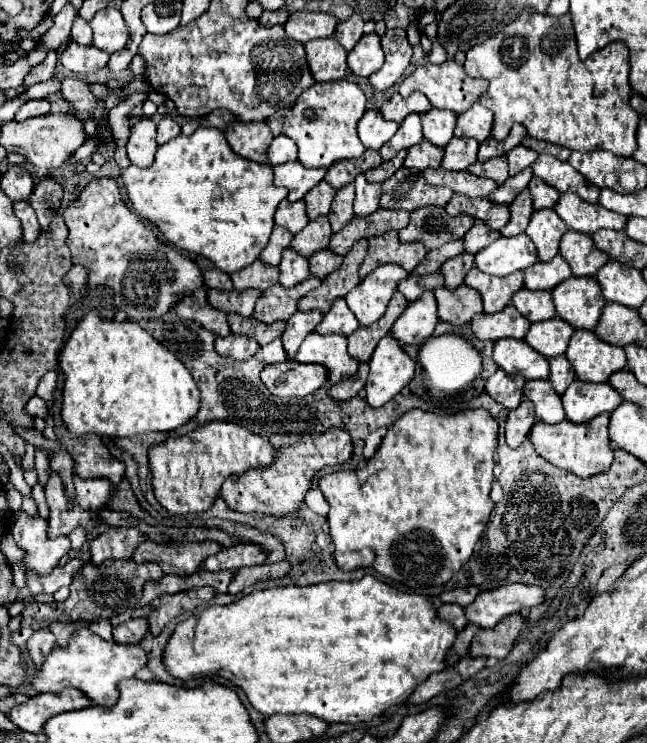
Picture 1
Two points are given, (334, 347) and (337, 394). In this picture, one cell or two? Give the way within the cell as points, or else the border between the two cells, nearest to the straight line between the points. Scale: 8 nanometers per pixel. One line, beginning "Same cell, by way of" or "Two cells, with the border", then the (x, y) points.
Two cells, with the border (329, 384), (337, 384), (340, 380), (354, 376), (358, 371), (359, 363)

